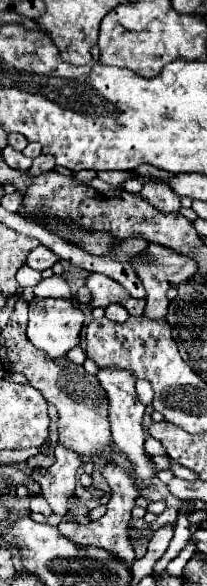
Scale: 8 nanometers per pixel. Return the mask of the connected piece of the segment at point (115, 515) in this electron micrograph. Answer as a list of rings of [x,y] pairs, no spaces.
[[[106,462],[102,468],[100,468],[104,480],[108,482],[110,486],[110,502],[108,502],[108,512],[96,520],[96,522],[88,522],[88,524],[76,524],[76,522],[62,522],[58,526],[58,530],[72,542],[78,542],[82,546],[102,546],[110,552],[114,552],[118,556],[118,560],[126,562],[126,564],[132,564],[134,562],[134,550],[132,550],[132,544],[130,544],[130,536],[128,536],[128,524],[130,524],[130,512],[134,508],[134,500],[140,496],[140,488],[136,484],[136,480],[118,464],[114,462]]]

